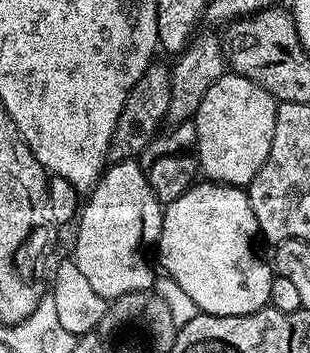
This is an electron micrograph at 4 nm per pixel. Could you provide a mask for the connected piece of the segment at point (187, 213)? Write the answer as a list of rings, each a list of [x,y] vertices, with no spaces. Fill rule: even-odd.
[[[196,182],[181,198],[162,209],[163,225],[158,230],[159,264],[166,275],[172,276],[193,298],[200,313],[209,316],[244,316],[268,307],[271,299],[271,281],[273,268],[255,253],[251,243],[259,232],[259,223],[253,214],[246,191],[242,187],[218,182]]]

